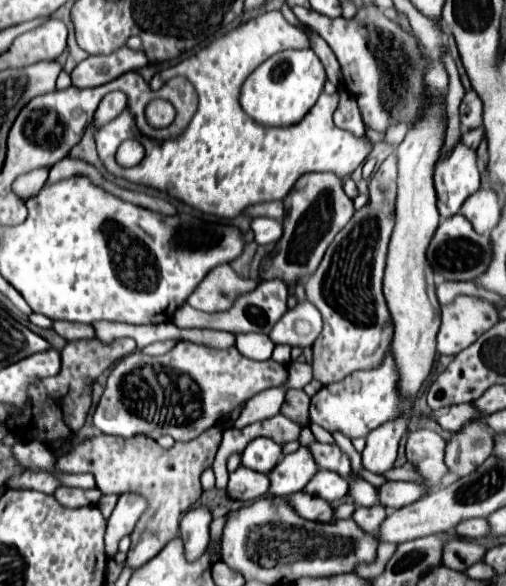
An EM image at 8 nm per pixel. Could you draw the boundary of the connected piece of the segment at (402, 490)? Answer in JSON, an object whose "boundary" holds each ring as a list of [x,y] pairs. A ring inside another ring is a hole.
{"boundary":[[[388,481],[380,487],[380,499],[384,499],[384,507],[404,507],[416,503],[428,493],[428,489],[420,483],[404,483],[404,481]]]}

